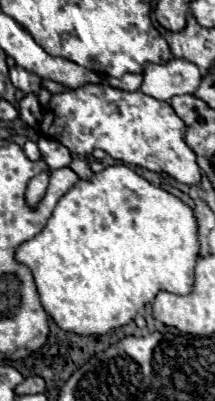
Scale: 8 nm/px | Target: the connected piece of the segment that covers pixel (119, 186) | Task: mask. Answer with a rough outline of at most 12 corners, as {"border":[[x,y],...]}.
{"border":[[124,164],[16,248],[66,332],[188,294],[192,208]]}

